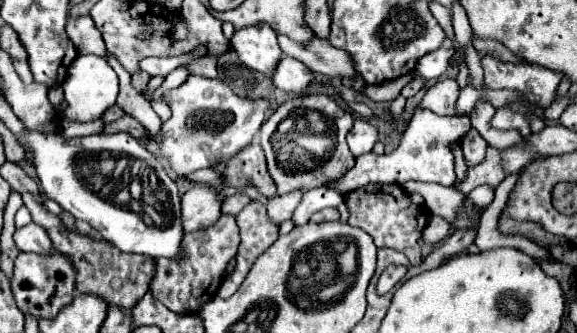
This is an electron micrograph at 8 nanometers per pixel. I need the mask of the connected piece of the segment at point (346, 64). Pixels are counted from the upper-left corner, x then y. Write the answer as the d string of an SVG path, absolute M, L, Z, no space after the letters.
M278 35L278 43L286 55L296 57L302 61L308 69L318 71L328 77L352 77L356 75L352 67L352 59L348 57L346 51L336 49L330 45L328 39L320 39L318 35L308 41L308 45L296 45L290 37Z

